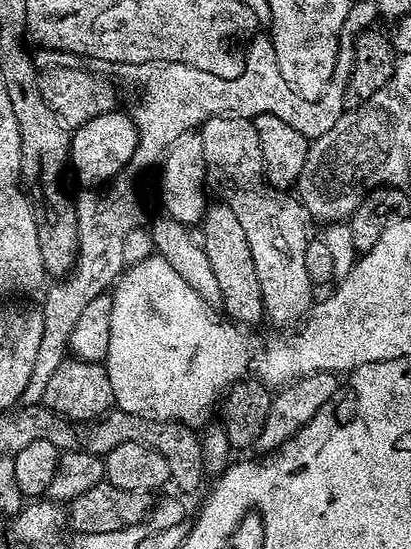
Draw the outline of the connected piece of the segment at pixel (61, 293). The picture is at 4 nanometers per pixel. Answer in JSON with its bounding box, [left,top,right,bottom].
[22,34,346,404]

